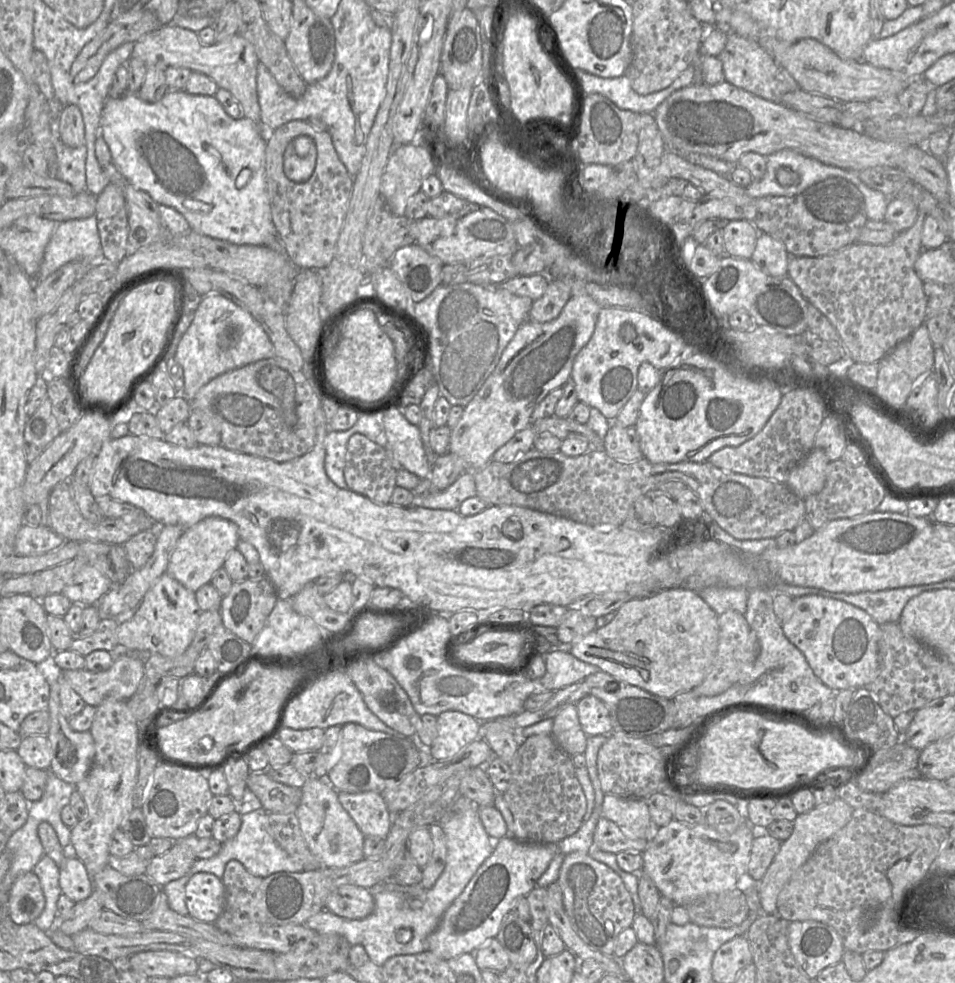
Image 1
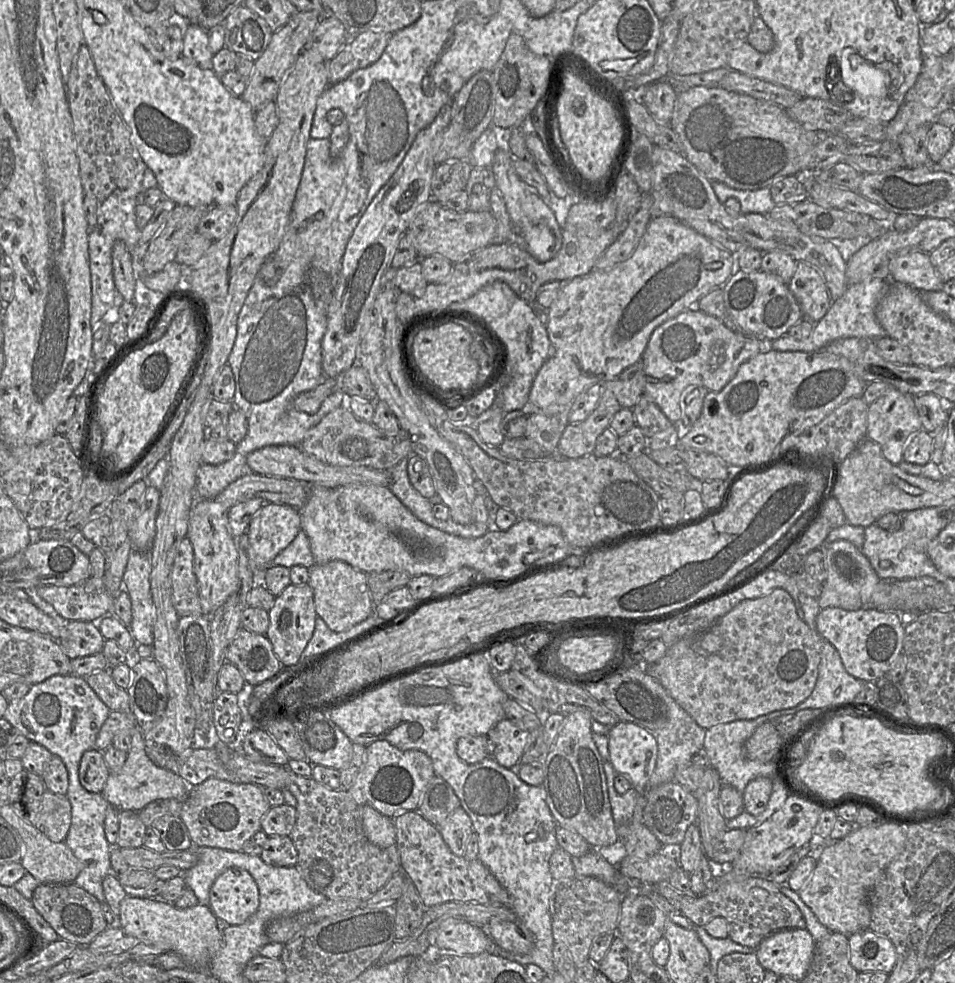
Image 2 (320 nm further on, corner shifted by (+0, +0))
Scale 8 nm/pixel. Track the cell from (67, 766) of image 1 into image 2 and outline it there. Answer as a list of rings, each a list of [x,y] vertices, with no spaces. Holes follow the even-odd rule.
[[[140,728],[129,732],[131,746],[127,759],[118,772],[111,772],[101,794],[109,804],[119,810],[140,811],[146,805],[159,799],[174,798],[184,800],[191,785],[181,776],[156,765],[145,751],[145,740]]]

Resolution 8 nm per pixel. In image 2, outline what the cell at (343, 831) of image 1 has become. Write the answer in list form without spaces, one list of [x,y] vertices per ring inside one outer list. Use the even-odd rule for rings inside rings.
[[[369,805],[360,806],[362,827],[367,839],[374,845],[387,848],[396,843],[393,819],[382,815]]]

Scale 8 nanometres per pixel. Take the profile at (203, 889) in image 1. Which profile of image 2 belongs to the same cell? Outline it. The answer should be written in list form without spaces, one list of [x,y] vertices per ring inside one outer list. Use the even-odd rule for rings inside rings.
[[[228,868],[212,884],[208,906],[222,925],[241,925],[258,910],[258,886],[248,871]]]

